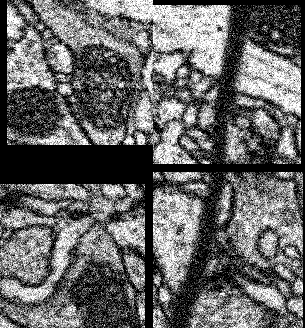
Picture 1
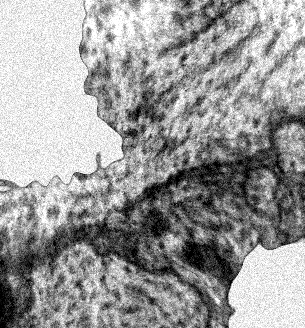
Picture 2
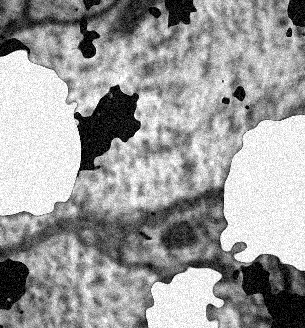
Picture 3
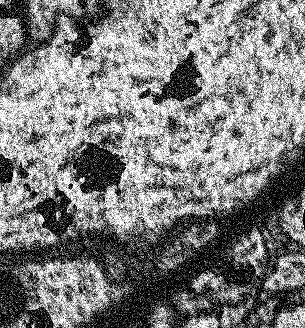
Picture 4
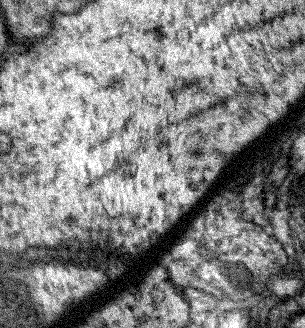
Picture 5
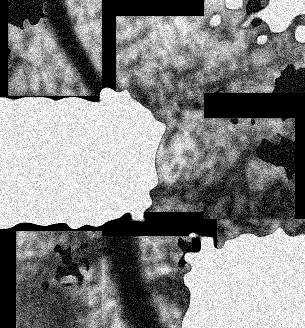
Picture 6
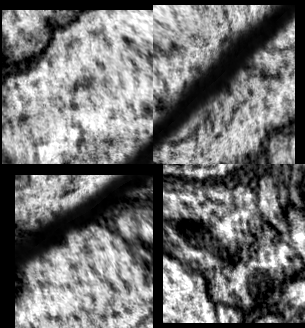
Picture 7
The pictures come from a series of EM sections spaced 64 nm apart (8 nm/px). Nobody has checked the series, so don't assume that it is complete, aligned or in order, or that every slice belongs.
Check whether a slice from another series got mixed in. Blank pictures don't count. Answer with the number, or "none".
1

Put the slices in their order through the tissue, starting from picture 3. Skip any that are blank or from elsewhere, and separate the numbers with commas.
3, 2, 4, 6, 5, 7

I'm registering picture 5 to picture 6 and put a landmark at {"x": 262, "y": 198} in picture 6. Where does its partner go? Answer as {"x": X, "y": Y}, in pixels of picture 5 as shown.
{"x": 298, "y": 176}

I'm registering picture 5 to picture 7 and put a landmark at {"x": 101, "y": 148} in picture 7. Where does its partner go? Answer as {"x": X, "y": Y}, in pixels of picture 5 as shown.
{"x": 104, "y": 119}

